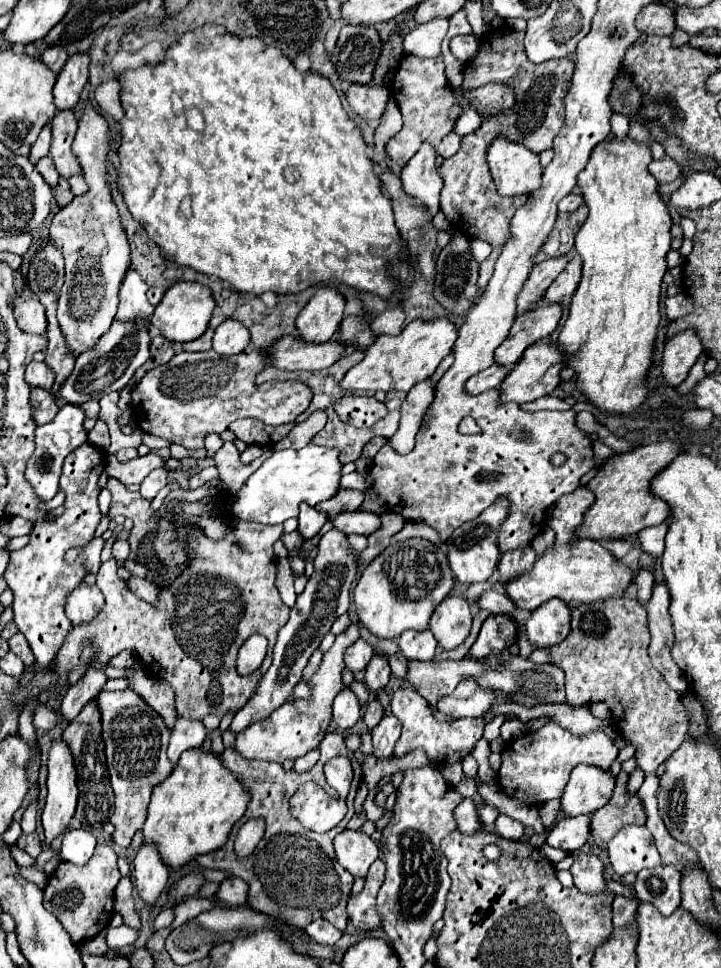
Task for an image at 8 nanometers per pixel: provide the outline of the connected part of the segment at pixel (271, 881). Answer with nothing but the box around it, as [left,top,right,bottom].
[196,732,360,930]

